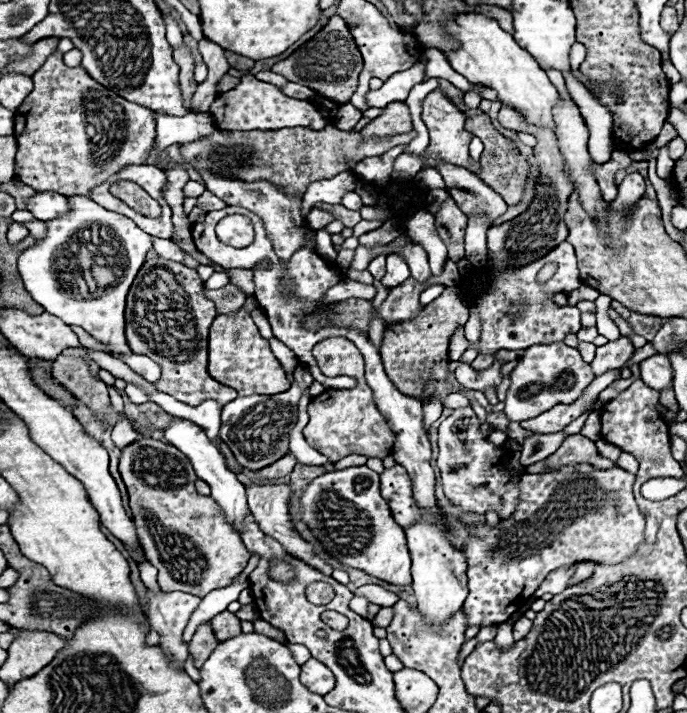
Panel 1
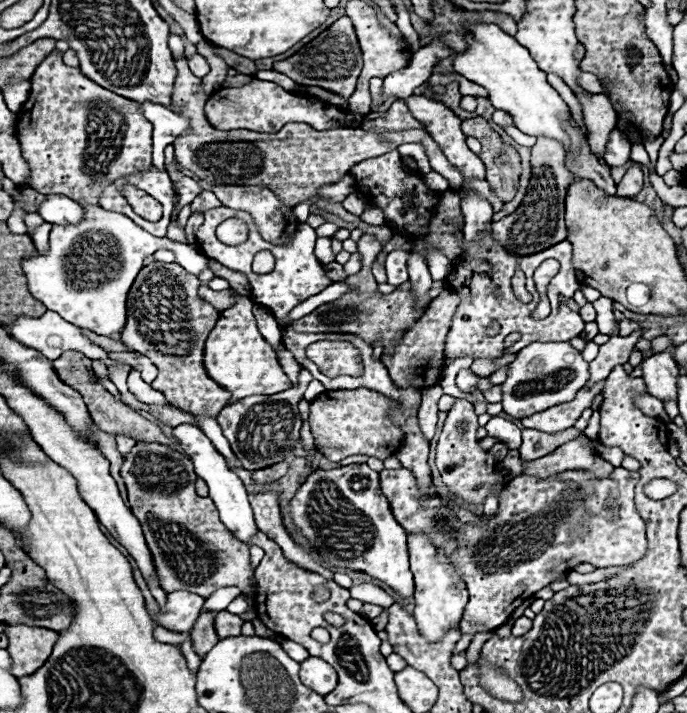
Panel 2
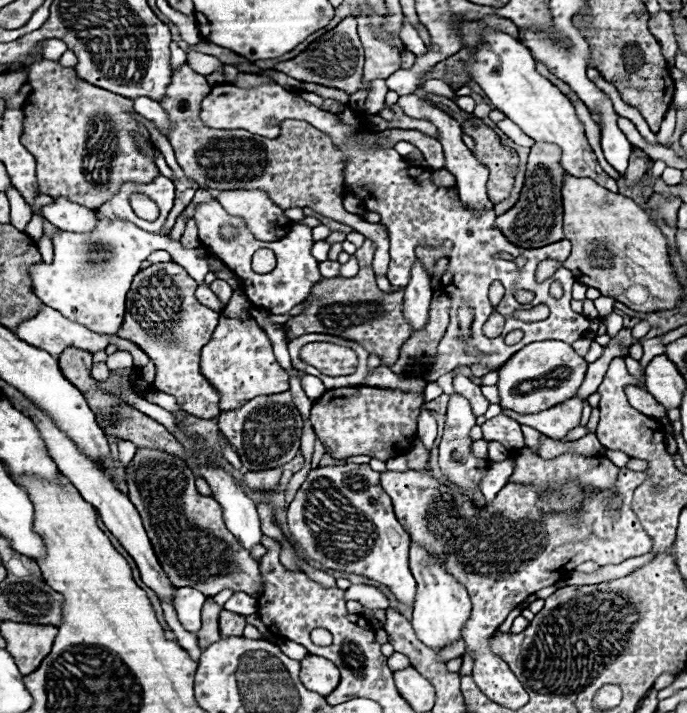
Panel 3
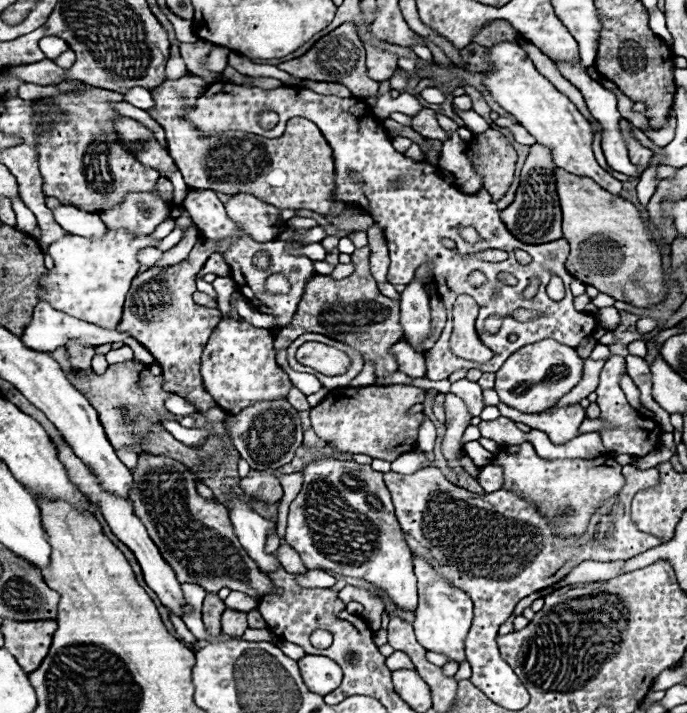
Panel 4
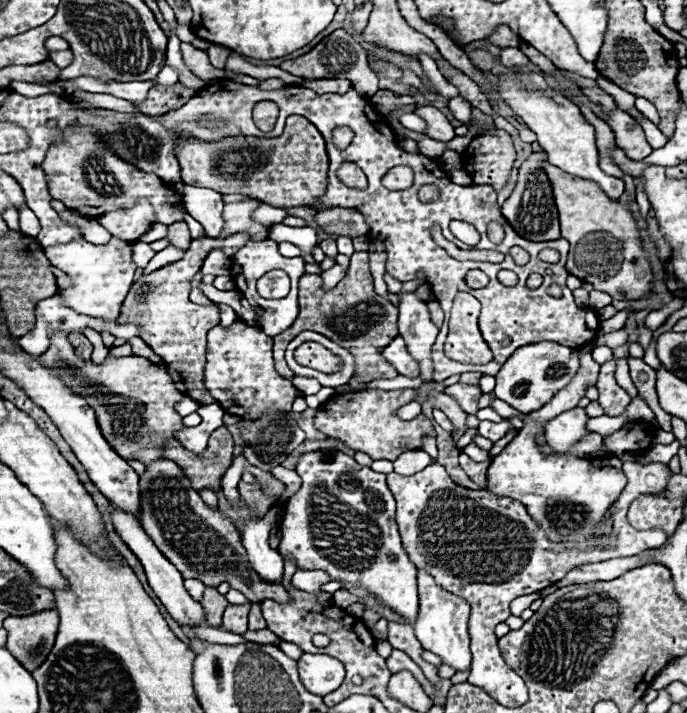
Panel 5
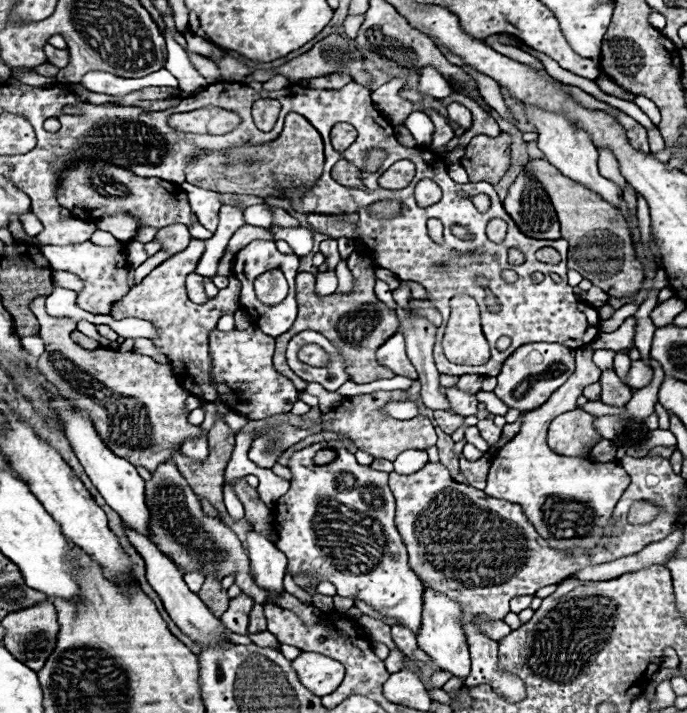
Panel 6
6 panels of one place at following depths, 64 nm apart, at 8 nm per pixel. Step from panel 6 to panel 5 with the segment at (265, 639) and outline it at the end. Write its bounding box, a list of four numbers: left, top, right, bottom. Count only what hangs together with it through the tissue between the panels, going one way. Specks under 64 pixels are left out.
[244,630,280,646]

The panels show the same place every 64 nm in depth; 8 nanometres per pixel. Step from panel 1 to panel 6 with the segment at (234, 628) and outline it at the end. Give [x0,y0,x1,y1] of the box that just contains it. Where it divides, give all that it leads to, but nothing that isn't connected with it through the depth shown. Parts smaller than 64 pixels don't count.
[222,596,254,634]

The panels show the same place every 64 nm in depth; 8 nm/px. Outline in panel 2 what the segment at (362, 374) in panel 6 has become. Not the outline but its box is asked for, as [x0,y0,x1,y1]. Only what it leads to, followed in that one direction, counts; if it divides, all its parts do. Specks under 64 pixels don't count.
[292,234,418,350]

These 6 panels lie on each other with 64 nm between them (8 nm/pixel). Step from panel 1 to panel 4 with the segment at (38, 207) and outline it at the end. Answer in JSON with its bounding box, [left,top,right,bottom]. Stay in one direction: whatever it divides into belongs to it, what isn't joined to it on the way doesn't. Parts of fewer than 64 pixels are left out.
[52,204,106,238]

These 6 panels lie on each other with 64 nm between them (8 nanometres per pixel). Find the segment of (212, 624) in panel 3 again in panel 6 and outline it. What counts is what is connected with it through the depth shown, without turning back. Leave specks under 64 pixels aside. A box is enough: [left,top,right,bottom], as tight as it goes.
[198,578,230,618]

